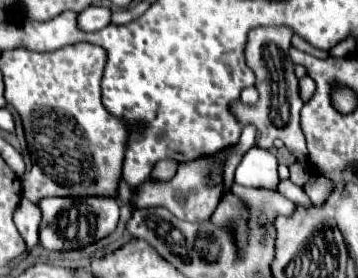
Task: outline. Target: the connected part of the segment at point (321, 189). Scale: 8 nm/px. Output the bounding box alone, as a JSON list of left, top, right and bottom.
[303,176,333,204]

